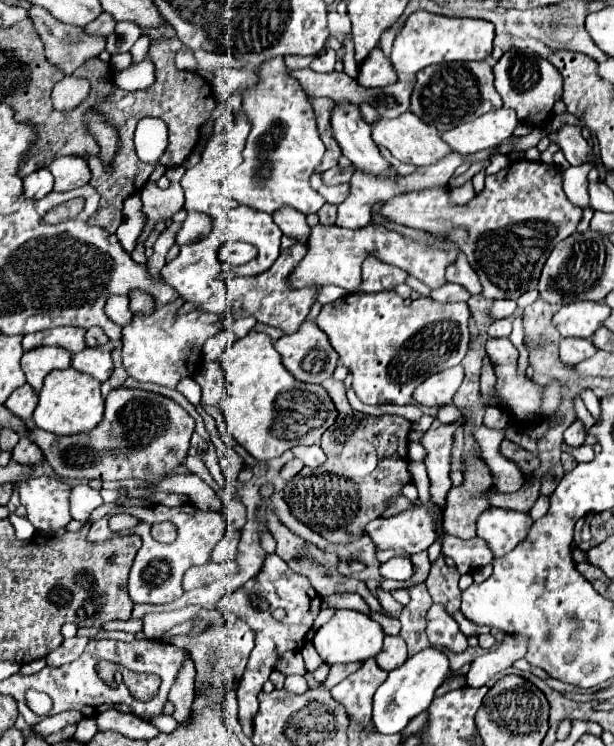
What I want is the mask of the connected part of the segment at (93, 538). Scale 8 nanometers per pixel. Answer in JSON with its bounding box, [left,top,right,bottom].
[88,514,114,542]

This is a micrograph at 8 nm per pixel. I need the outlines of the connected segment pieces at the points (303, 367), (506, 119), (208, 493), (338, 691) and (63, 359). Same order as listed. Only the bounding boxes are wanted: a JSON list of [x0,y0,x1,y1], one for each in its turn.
[[276,320,338,384],[442,110,518,154],[146,474,221,512],[330,658,388,730],[22,346,72,392]]

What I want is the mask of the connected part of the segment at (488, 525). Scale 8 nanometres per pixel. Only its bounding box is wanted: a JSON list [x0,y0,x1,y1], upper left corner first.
[476,506,534,558]

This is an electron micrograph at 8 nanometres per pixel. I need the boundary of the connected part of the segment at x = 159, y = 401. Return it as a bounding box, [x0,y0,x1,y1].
[30,388,194,480]

